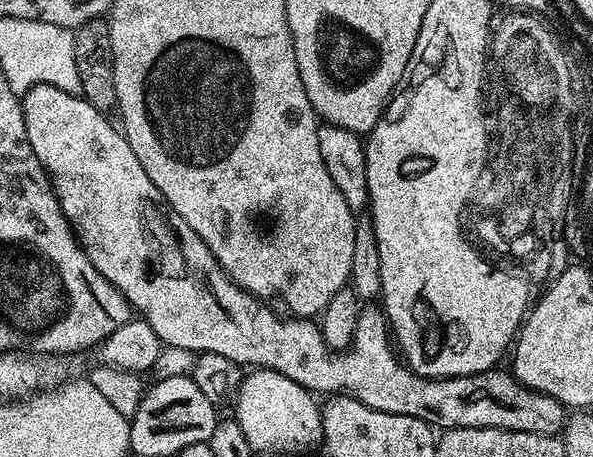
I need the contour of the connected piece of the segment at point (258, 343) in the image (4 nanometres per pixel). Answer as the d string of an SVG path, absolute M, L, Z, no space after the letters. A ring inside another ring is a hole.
M49 84L35 86L22 95L21 101L29 144L51 179L51 187L55 189L67 223L79 239L79 246L85 256L89 256L93 268L97 268L109 284L117 287L127 298L132 311L157 332L163 346L189 348L199 354L220 354L241 368L276 370L316 395L356 398L369 408L377 408L377 412L420 418L440 431L480 426L562 435L569 417L568 407L553 396L545 396L521 385L514 373L506 369L496 368L456 378L420 378L408 370L389 345L387 316L378 305L367 304L360 309L355 341L342 352L330 350L323 339L322 329L311 323L314 321L303 316L278 318L269 307L262 306L264 303L258 297L231 281L201 236L165 204L163 194L145 172L141 161L133 156L133 148L129 148L122 129L116 123L114 126L104 111L89 104L79 94L70 94Z

